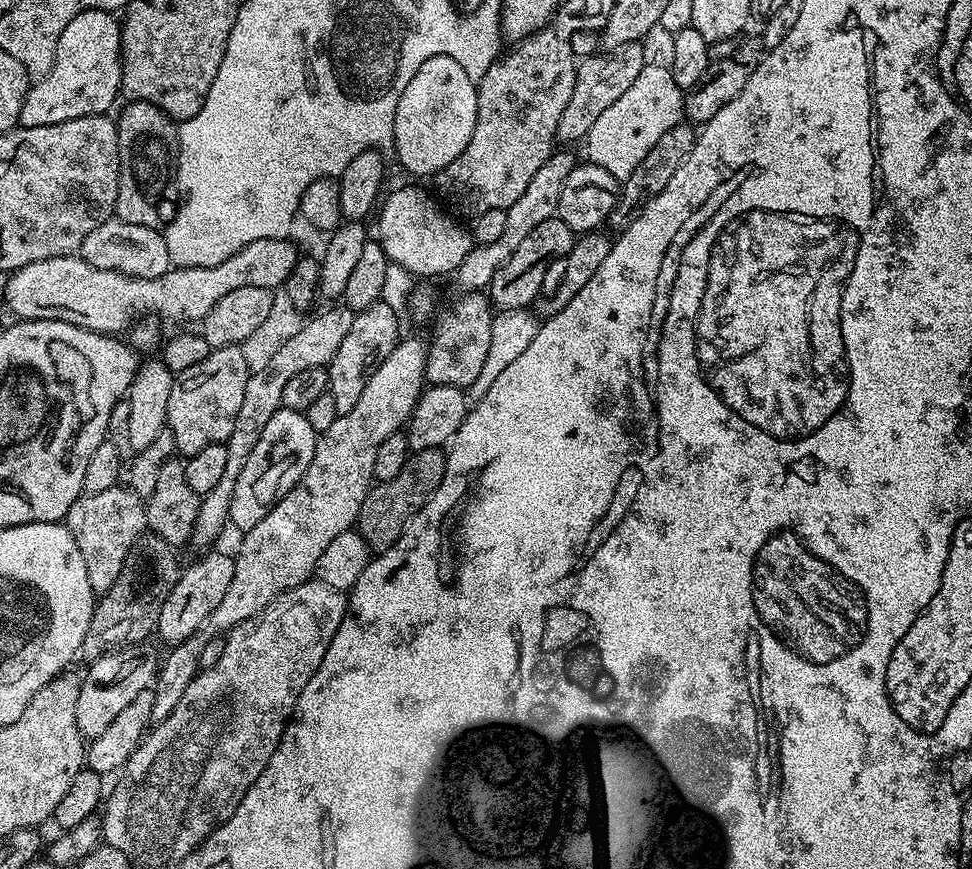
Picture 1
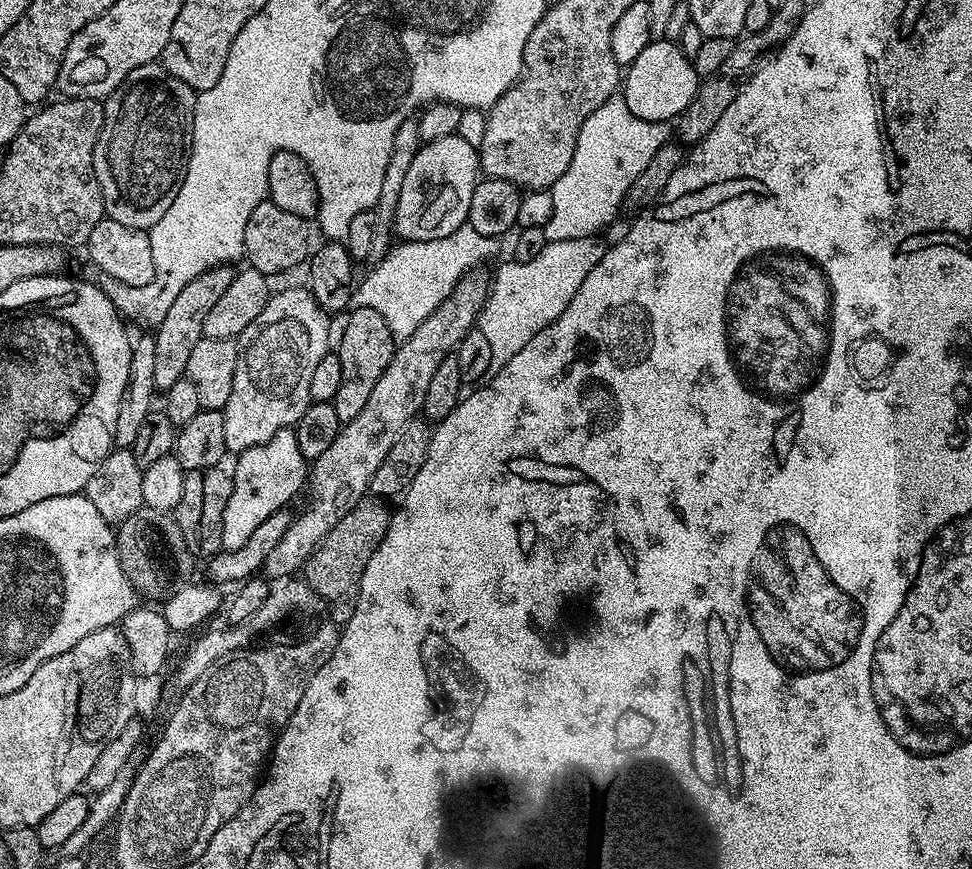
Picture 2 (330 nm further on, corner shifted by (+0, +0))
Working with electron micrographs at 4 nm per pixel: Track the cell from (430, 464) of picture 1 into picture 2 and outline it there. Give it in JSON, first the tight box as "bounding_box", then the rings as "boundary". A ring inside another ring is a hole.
{"bounding_box":[302,494,392,626],"boundary":[[[371,494],[359,500],[353,508],[349,508],[342,522],[338,522],[338,526],[334,526],[334,530],[330,530],[330,534],[322,538],[322,542],[302,569],[303,579],[314,586],[327,608],[329,604],[328,612],[337,620],[337,625],[343,626],[351,618],[356,595],[360,593],[366,562],[370,562],[374,550],[378,550],[392,521],[392,512],[384,504],[387,503],[383,499]]]}

